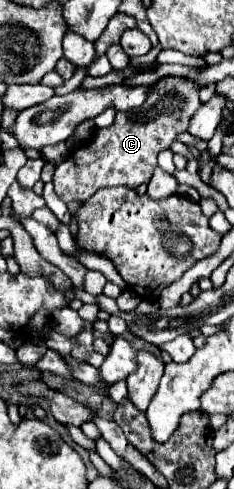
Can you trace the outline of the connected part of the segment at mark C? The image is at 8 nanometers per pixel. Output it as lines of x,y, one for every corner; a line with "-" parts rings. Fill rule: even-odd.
162,77
148,99
132,109
116,113
116,119
106,129
96,129
94,135
84,143
72,149
68,159
64,159
54,171
54,191
64,203
86,201
100,187
124,185
136,189
142,183
152,179
154,169
158,167
158,153
170,149
176,141
176,135
188,131
190,117
202,107
200,91
188,83
184,77

